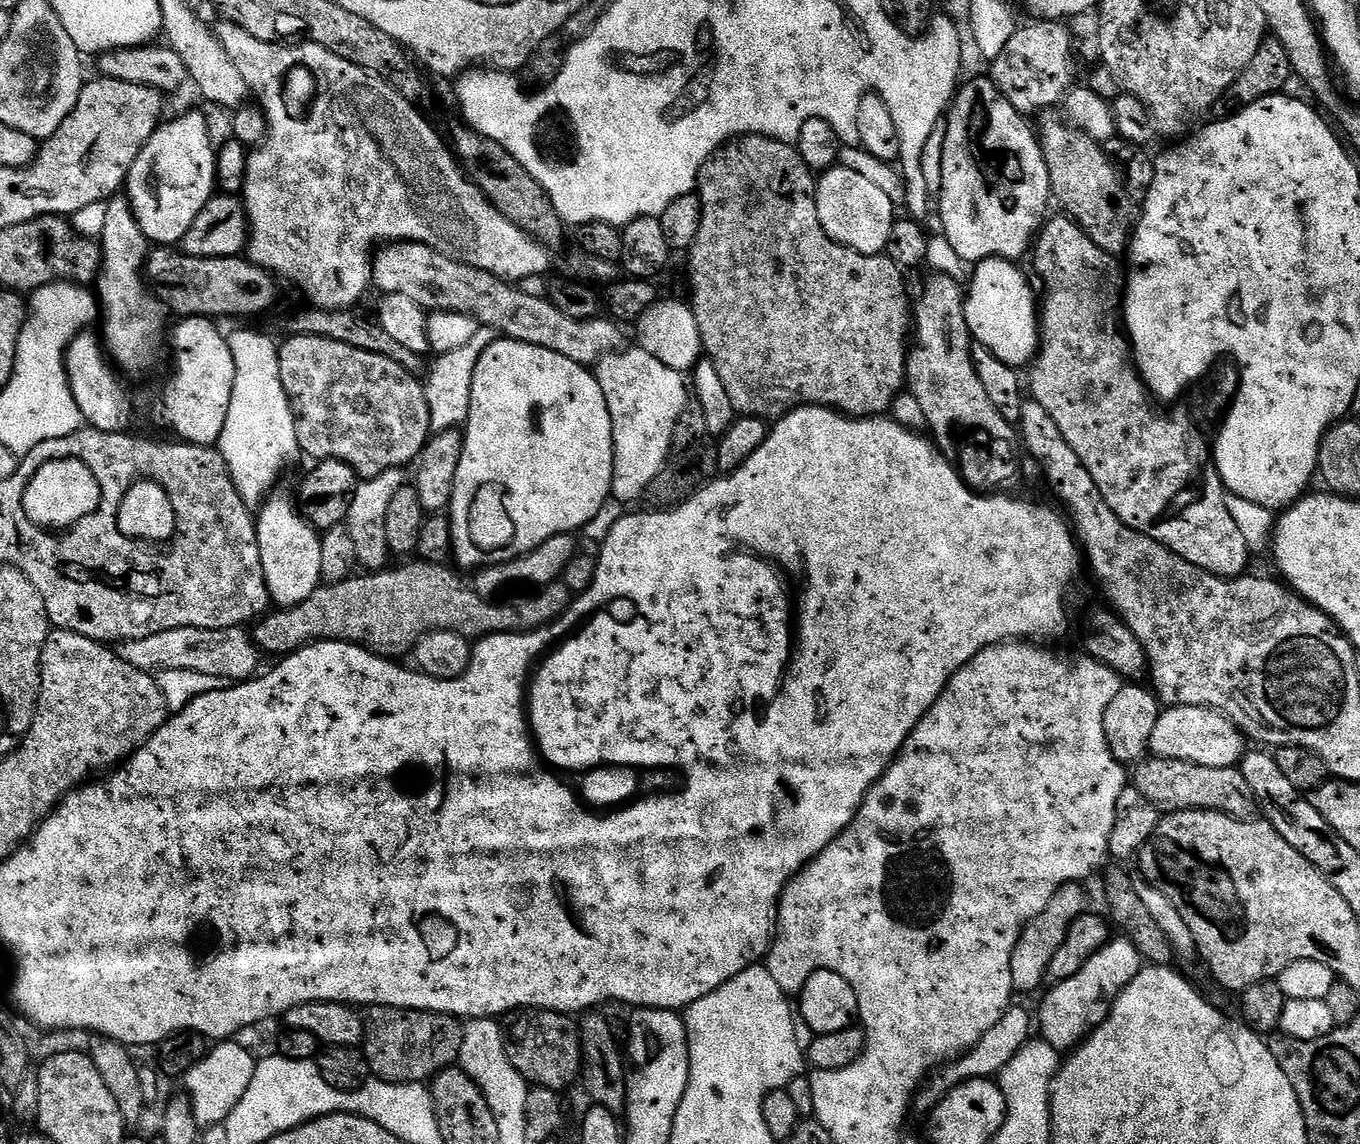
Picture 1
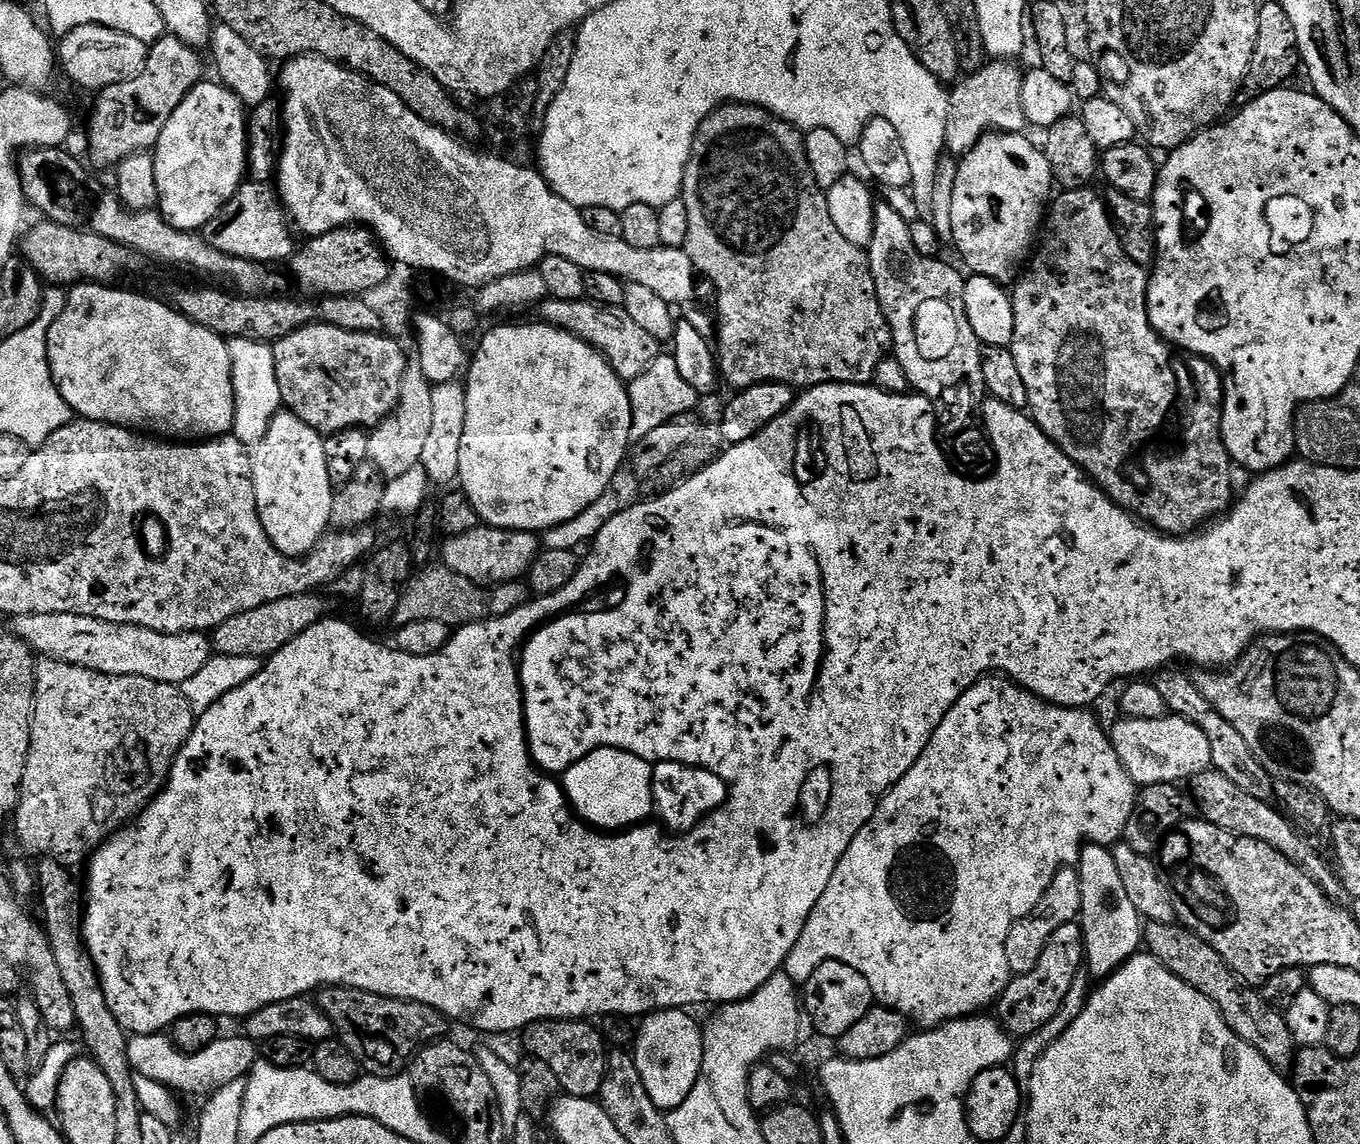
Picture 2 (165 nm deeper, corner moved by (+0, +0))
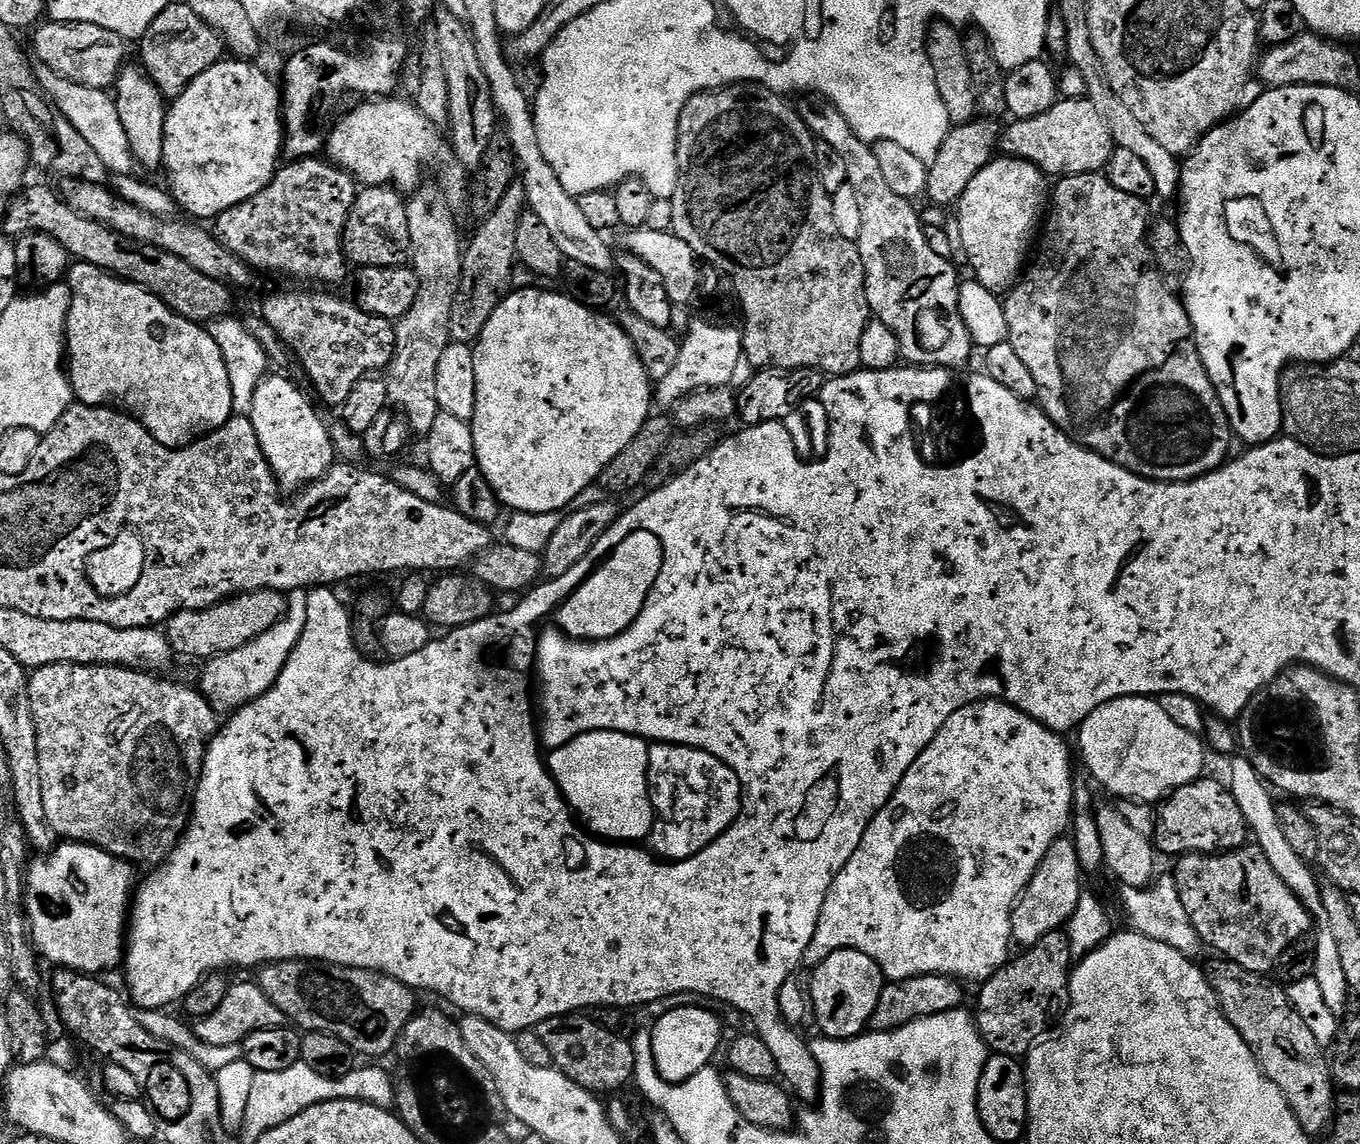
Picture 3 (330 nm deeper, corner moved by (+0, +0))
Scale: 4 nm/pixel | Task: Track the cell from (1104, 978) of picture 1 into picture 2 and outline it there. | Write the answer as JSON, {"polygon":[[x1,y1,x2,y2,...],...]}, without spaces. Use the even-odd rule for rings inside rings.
{"polygon":[[1084,845,1076,865,1082,882,1079,923,1084,936,1085,967,1091,979,1105,980,1143,947,1144,920,1119,877,1117,860,1107,845]]}

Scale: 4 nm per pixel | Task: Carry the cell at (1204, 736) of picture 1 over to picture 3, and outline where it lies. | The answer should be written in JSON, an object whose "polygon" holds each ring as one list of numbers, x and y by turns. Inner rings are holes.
{"polygon":[[1123,696,1098,706,1098,710,1094,710,1094,714,1087,716,1080,724,1079,736,1079,759,1090,768,1095,783,1101,789,1104,787,1110,795,1117,796,1117,801,1120,802,1155,805,1169,792,1205,775,1205,741,1201,737,1190,734,1190,730,1182,730,1182,726,1178,726,1178,722,1173,722,1167,716,1166,710,1162,710,1159,699,1150,696]]}

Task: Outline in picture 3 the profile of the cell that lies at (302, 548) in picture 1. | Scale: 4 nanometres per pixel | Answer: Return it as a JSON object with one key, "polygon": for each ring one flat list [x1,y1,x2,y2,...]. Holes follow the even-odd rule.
{"polygon":[[275,374,269,375,263,380,254,394,250,413,254,434,258,434,258,442,262,446,264,457,272,467,272,473,280,481,281,489,303,489,305,486,313,484,315,480,324,479,328,475,329,468,337,463,338,457,328,433,329,425,324,424,323,418,316,413,317,405,313,404,304,397,304,392,298,385,291,384,286,377,275,376]]}

